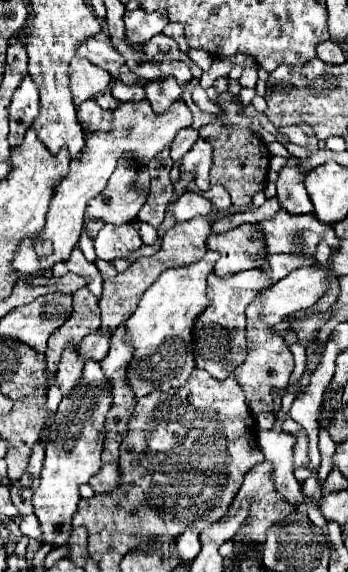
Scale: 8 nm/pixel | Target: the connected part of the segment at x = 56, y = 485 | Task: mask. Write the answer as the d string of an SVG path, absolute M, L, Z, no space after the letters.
M88 361L84 367L80 385L68 397L62 399L58 413L48 425L46 459L40 475L40 487L34 491L34 497L32 497L34 515L40 521L42 543L60 547L60 545L66 545L70 539L72 515L76 513L76 507L80 501L78 487L88 483L88 479L102 467L100 435L104 435L104 419L110 405L112 405L112 397L108 393L108 383L102 375L100 363Z

